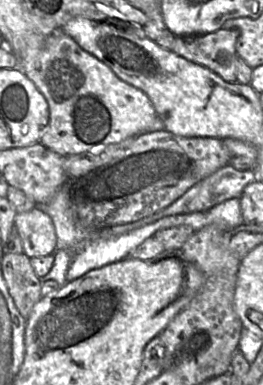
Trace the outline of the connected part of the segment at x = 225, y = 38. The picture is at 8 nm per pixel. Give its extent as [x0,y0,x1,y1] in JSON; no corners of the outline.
[172,28,238,82]

